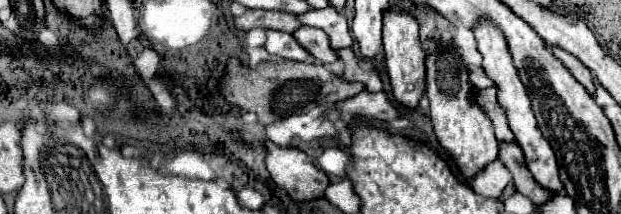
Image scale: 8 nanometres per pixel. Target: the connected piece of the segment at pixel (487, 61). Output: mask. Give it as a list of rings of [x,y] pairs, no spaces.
[[[478,22],[478,26],[474,26],[474,36],[476,36],[476,44],[478,44],[478,52],[482,54],[484,62],[482,68],[486,70],[486,74],[490,78],[494,78],[496,88],[498,88],[498,100],[500,106],[506,110],[508,122],[510,122],[510,130],[516,136],[516,144],[522,148],[524,152],[524,160],[528,170],[532,172],[534,180],[544,186],[550,192],[558,192],[562,188],[562,182],[558,178],[558,164],[556,164],[556,156],[554,150],[550,148],[548,140],[542,136],[542,132],[536,126],[536,118],[532,114],[530,108],[530,96],[524,88],[524,84],[518,78],[518,70],[514,70],[514,62],[510,58],[510,50],[506,50],[506,38],[502,38],[502,30],[498,30],[498,26],[494,26],[494,22]]]

